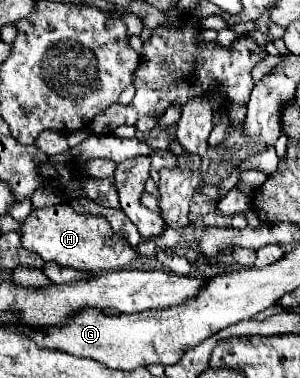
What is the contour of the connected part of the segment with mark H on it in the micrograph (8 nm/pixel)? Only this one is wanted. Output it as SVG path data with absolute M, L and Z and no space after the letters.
M59 203L45 209L35 209L19 227L21 245L27 251L37 253L43 261L55 261L63 267L83 269L91 273L115 271L125 265L131 265L137 259L133 247L119 241L119 237L111 231L111 225L103 217L95 215L79 215L73 211L69 203Z

